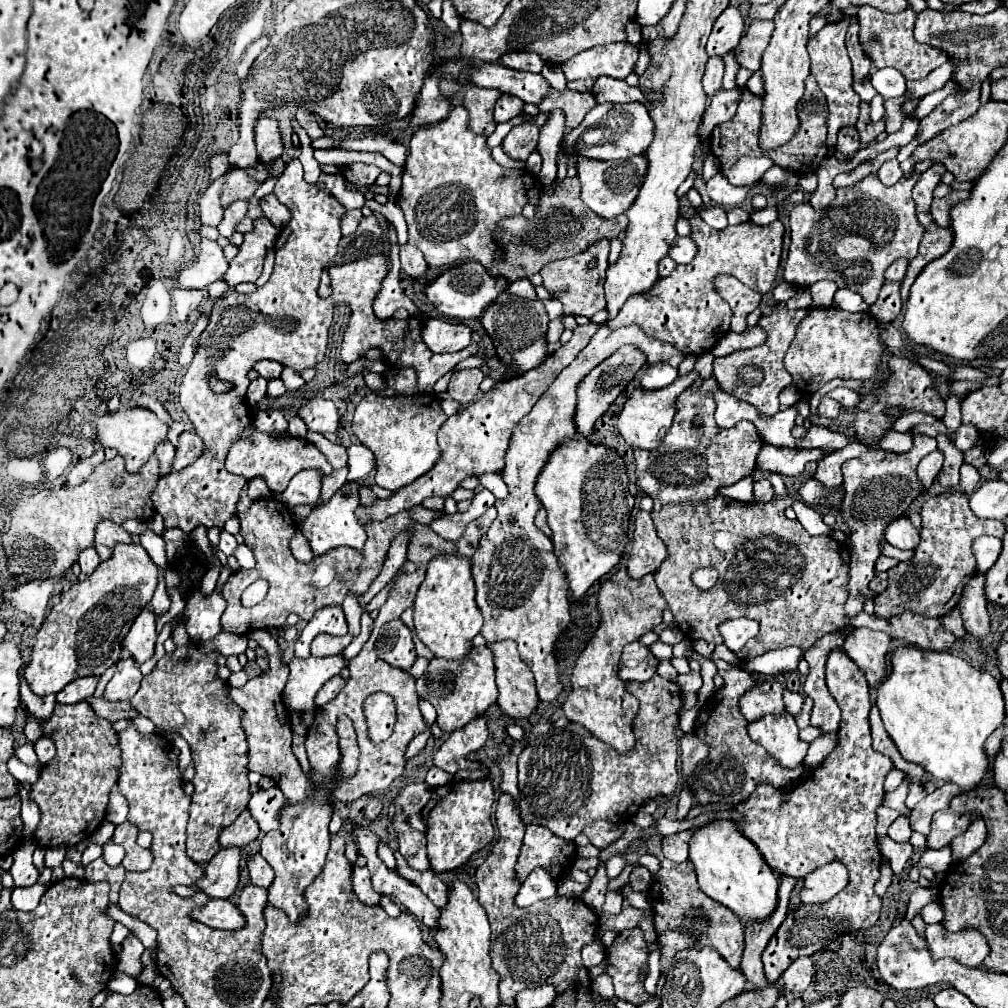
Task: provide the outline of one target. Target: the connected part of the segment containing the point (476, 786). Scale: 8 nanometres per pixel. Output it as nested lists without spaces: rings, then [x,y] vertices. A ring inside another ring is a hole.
[[[473,780],[473,782],[449,782],[445,786],[431,790],[431,800],[423,808],[421,816],[427,822],[427,856],[431,870],[437,874],[455,870],[463,866],[469,856],[493,840],[493,802],[495,792],[489,780]]]

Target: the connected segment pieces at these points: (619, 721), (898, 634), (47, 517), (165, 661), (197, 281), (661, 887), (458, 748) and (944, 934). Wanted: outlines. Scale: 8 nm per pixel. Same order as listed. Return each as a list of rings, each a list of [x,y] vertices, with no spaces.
[[[619,568],[601,584],[597,592],[597,608],[601,612],[601,622],[585,650],[575,660],[575,668],[571,672],[571,692],[563,702],[563,712],[567,720],[585,726],[593,732],[593,736],[611,748],[625,752],[633,750],[635,738],[631,722],[637,714],[637,700],[625,690],[625,682],[617,678],[617,664],[625,644],[635,642],[641,634],[649,632],[663,620],[661,614],[667,608],[667,602],[659,592],[653,574],[631,580],[627,570]]]
[[[903,612],[899,616],[893,616],[889,620],[865,620],[865,626],[873,630],[883,630],[893,638],[907,640],[913,646],[925,648],[925,650],[949,650],[955,642],[955,636],[947,630],[943,630],[939,620],[929,620],[917,614]]]
[[[153,454],[145,466],[129,474],[123,460],[115,456],[113,460],[101,462],[93,474],[79,486],[69,488],[43,488],[37,494],[25,496],[11,508],[11,524],[3,534],[7,570],[15,576],[15,584],[25,584],[43,578],[61,578],[69,572],[71,564],[77,560],[79,550],[93,546],[95,526],[101,520],[111,520],[121,524],[123,520],[137,518],[149,520],[155,514],[151,492],[159,480],[159,460]]]
[[[187,644],[177,648],[173,654],[163,656],[151,674],[141,682],[137,694],[129,700],[133,710],[147,716],[157,728],[179,732],[191,746],[195,762],[195,792],[191,796],[191,816],[187,824],[187,856],[197,864],[207,864],[219,850],[217,834],[235,822],[235,818],[247,808],[249,802],[249,780],[247,780],[247,742],[241,728],[241,710],[227,696],[227,682],[217,678],[219,654],[203,654],[199,646]]]
[[[203,240],[197,248],[193,264],[183,266],[183,270],[177,274],[177,284],[183,290],[201,290],[207,288],[211,282],[219,280],[227,268],[229,262],[225,260],[221,246],[217,242]]]
[[[651,836],[647,840],[647,854],[657,856],[661,868],[653,874],[653,882],[649,886],[649,898],[653,906],[653,926],[659,934],[657,948],[661,950],[661,974],[667,974],[673,958],[681,950],[709,946],[729,962],[729,966],[737,968],[743,954],[743,924],[741,920],[723,904],[711,900],[707,894],[701,892],[697,884],[697,874],[692,862],[676,864],[665,860],[661,854],[661,840],[663,836]]]
[[[483,716],[471,720],[461,730],[449,734],[433,758],[433,766],[455,774],[457,770],[469,770],[465,756],[473,750],[479,750],[487,740],[487,720]]]
[[[929,924],[925,930],[933,958],[955,958],[965,966],[981,966],[989,954],[989,944],[977,928],[947,932],[941,924]]]

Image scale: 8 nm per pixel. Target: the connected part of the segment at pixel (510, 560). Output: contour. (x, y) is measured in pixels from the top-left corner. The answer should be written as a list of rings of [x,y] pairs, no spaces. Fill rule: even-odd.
[[[603,324],[595,336],[589,340],[589,344],[579,352],[579,356],[557,376],[557,380],[547,388],[547,392],[537,400],[537,404],[533,406],[533,410],[515,426],[513,430],[513,438],[509,442],[509,448],[507,448],[507,454],[505,454],[505,468],[501,470],[501,478],[503,482],[507,484],[509,488],[509,494],[507,498],[503,500],[497,500],[495,502],[495,508],[497,508],[497,518],[493,520],[493,524],[489,526],[491,534],[485,534],[479,542],[479,548],[475,550],[471,562],[473,562],[473,578],[475,578],[475,586],[477,586],[477,596],[475,596],[475,602],[477,602],[477,608],[481,610],[483,614],[483,628],[481,628],[481,634],[487,642],[501,642],[505,638],[513,638],[517,644],[519,644],[519,652],[521,652],[521,660],[525,660],[525,664],[531,668],[533,672],[533,678],[535,678],[535,684],[537,684],[537,692],[539,692],[539,700],[541,702],[551,702],[555,700],[563,686],[559,682],[559,676],[557,676],[557,660],[555,660],[555,654],[553,654],[553,648],[555,648],[555,642],[557,642],[557,636],[569,626],[569,600],[567,600],[567,594],[569,594],[569,586],[567,586],[567,578],[565,578],[565,570],[559,566],[555,554],[553,554],[553,542],[535,526],[535,514],[537,510],[541,508],[541,502],[537,500],[535,492],[533,492],[533,484],[541,472],[541,468],[545,466],[549,454],[559,446],[561,440],[565,438],[575,438],[577,434],[577,428],[573,424],[573,416],[575,416],[575,410],[577,410],[577,386],[581,382],[581,378],[585,378],[595,366],[599,366],[605,358],[609,358],[609,354],[613,354],[617,348],[625,346],[625,344],[631,344],[635,346],[637,350],[641,350],[647,358],[647,364],[653,364],[653,362],[669,362],[671,366],[679,366],[683,362],[681,358],[681,352],[671,346],[671,344],[663,344],[661,340],[653,340],[653,338],[647,338],[645,332],[633,324],[633,326],[623,326],[623,328],[609,328],[607,324]]]

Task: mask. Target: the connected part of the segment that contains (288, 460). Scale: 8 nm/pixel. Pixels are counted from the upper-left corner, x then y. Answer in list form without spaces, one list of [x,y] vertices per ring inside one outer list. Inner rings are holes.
[[[249,426],[249,430],[241,432],[241,440],[233,442],[233,446],[229,448],[229,454],[225,458],[225,470],[231,470],[231,474],[243,476],[245,480],[261,478],[267,482],[267,486],[275,494],[281,494],[287,488],[289,480],[305,468],[319,468],[323,474],[329,474],[333,470],[329,466],[327,458],[317,450],[317,446],[313,446],[305,438],[295,438],[295,436],[277,438],[277,436],[255,430],[255,426]]]

